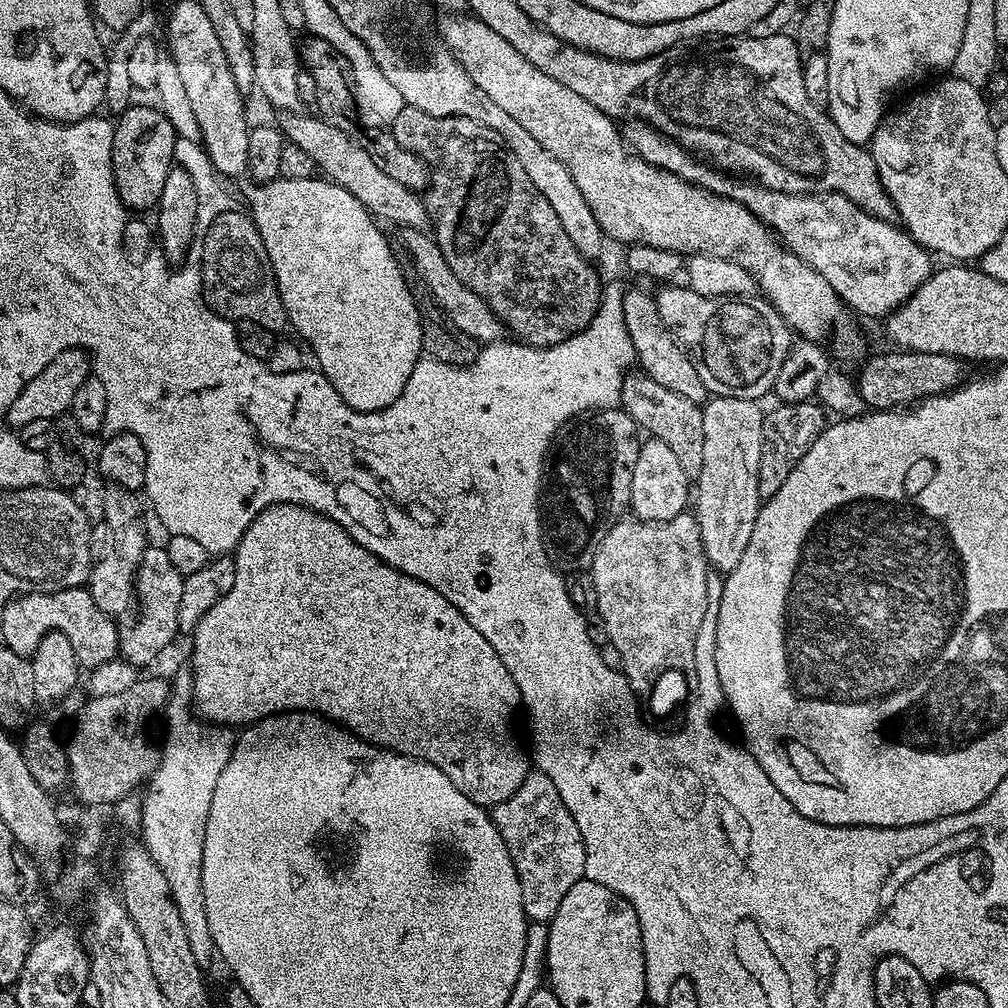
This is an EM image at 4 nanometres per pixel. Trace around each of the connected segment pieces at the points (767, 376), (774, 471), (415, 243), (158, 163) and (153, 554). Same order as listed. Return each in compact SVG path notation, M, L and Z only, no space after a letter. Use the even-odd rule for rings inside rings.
M664 286L661 288L664 289L655 293L658 314L670 330L672 337L679 342L680 347L694 362L694 370L698 370L698 378L702 378L709 394L759 401L760 396L769 395L772 392L774 382L778 378L778 370L782 370L782 362L786 362L786 354L794 343L794 333L767 300L756 294L749 294L743 298L711 297L698 294L690 287Z
M805 402L803 404L775 405L773 412L769 411L764 417L762 426L762 462L758 466L758 490L761 497L767 498L778 494L782 482L790 478L790 470L798 466L798 462L814 446L820 433L826 427L826 412L819 403Z
M419 228L403 229L402 235L404 235L404 244L408 247L408 252L412 255L417 270L420 271L417 272L419 279L426 282L430 294L436 299L437 306L443 310L444 317L455 328L462 330L462 334L474 338L476 343L481 346L505 339L504 323L492 313L490 306L486 306L486 302L482 298L478 298L478 294L474 294L474 290L470 290L470 286L466 286L457 278L454 270L450 270L450 262L446 262L435 239L427 231Z
M133 103L125 112L119 113L114 120L114 146L112 147L112 173L114 174L114 182L118 190L118 198L123 202L125 209L131 210L133 213L144 212L155 209L158 198L162 198L162 189L166 182L166 174L170 174L170 170L174 166L174 160L178 152L178 137L174 126L170 124L159 107L151 108L148 104Z
M149 546L144 550L144 561L136 571L136 598L140 617L120 632L119 655L129 663L144 666L156 660L172 644L172 639L180 632L178 622L178 606L182 602L182 586L184 576L174 570L174 562L170 562L167 547Z

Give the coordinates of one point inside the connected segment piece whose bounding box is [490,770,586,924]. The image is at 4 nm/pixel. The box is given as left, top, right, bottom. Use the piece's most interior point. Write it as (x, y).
(548, 851)

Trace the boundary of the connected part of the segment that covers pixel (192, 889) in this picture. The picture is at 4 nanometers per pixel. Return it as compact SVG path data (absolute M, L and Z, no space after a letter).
M184 674L184 677L180 680L180 685L175 685L175 688L171 691L170 701L166 706L166 716L168 712L168 733L164 736L164 744L162 740L162 747L160 751L160 765L157 766L156 772L152 775L151 780L147 781L146 789L148 793L143 793L142 799L144 801L144 809L142 810L142 822L140 828L144 837L142 837L142 843L145 848L148 849L148 853L154 858L154 862L158 864L162 870L162 874L166 874L166 882L170 882L170 894L174 898L174 902L178 906L178 914L182 917L182 926L186 929L186 935L190 941L190 951L194 953L194 958L202 966L208 966L211 962L212 956L214 960L214 953L216 947L214 946L214 938L210 934L210 922L206 922L206 894L202 890L202 846L206 842L206 818L210 818L210 802L214 799L214 786L218 786L218 778L222 774L222 770L226 770L226 762L230 762L230 754L232 749L236 747L237 737L231 736L229 729L224 726L209 726L203 719L197 718L194 715L194 697L192 694L192 677L191 675Z

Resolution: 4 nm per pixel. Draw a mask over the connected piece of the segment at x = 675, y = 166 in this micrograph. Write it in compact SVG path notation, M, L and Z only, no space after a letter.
M632 122L629 125L628 129L626 127L623 129L622 135L627 147L635 155L642 157L645 162L654 165L655 168L665 168L670 174L686 182L697 184L699 188L705 188L719 196L731 196L739 204L745 204L765 226L779 237L789 252L793 252L798 259L806 262L818 274L822 274L822 278L826 278L830 286L834 286L836 293L853 313L861 312L864 316L887 317L888 313L904 305L914 294L914 290L918 290L918 286L922 286L922 282L926 282L934 271L933 257L928 249L923 248L915 238L909 236L903 227L871 216L869 212L862 210L857 204L850 202L850 198L842 194L817 192L799 196L789 192L775 192L748 178L729 178L721 169L697 158L681 144L675 144L673 140L669 140L651 124Z

